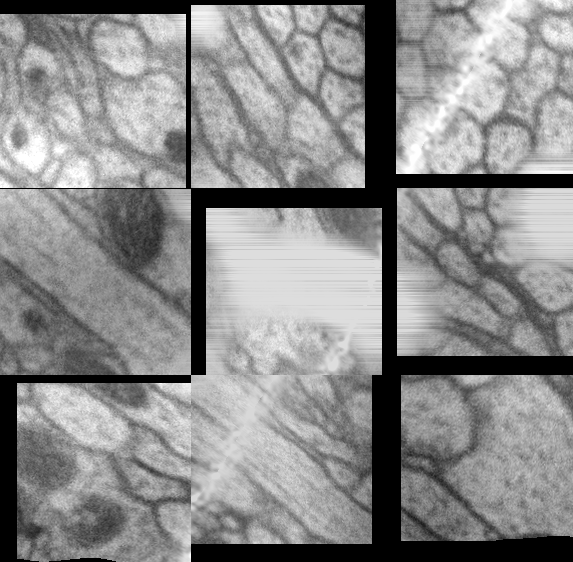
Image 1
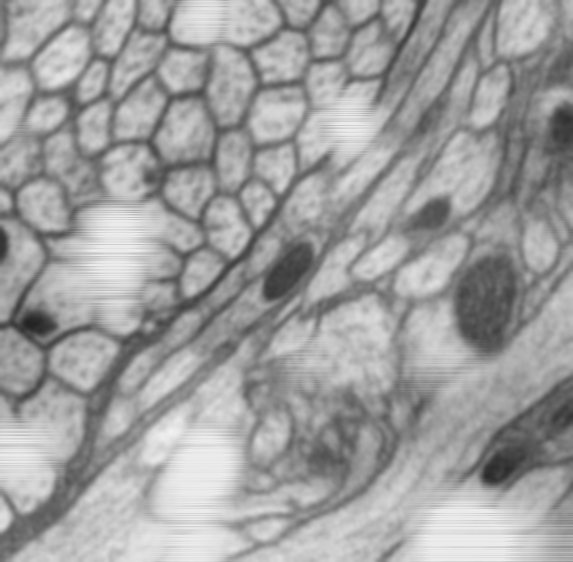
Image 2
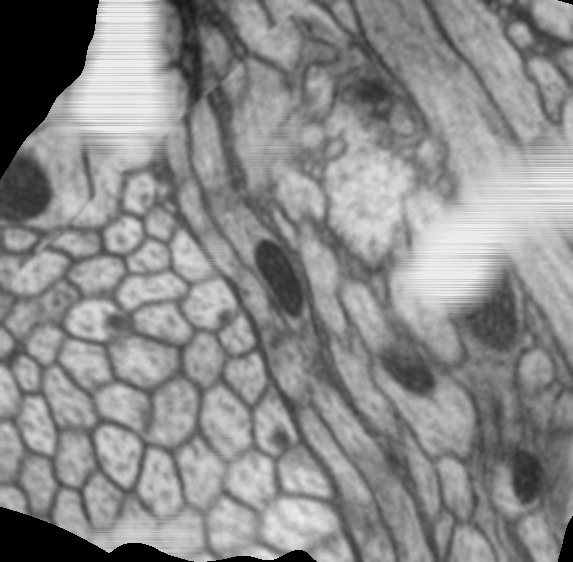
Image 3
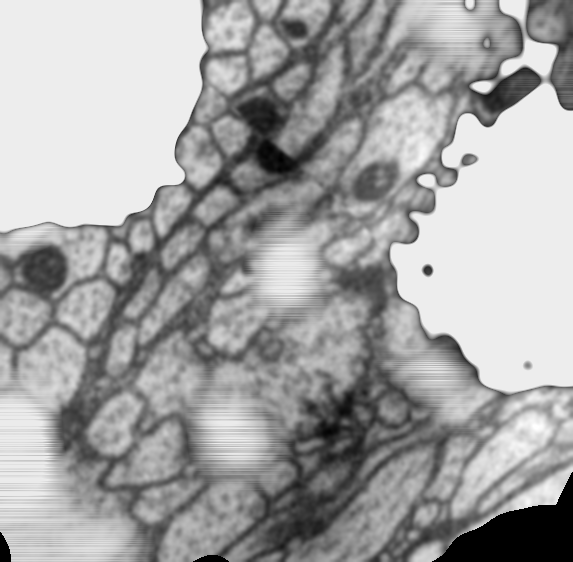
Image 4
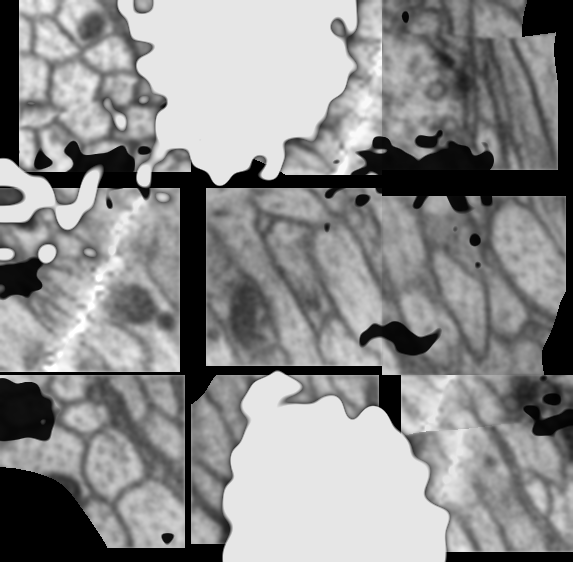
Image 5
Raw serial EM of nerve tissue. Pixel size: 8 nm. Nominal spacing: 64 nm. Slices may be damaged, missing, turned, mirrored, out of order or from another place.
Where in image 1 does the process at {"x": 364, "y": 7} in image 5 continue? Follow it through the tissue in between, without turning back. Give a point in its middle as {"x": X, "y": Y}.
{"x": 449, "y": 160}

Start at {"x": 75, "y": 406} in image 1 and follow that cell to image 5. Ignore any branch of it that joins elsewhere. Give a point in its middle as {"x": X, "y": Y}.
{"x": 343, "y": 267}

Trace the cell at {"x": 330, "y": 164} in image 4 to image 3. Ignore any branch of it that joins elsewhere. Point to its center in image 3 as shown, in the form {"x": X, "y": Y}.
{"x": 375, "y": 407}

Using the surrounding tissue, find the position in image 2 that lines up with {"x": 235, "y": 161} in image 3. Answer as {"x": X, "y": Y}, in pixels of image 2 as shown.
{"x": 218, "y": 361}

